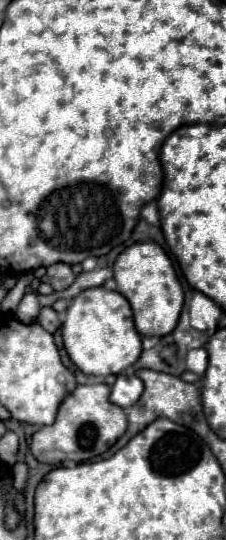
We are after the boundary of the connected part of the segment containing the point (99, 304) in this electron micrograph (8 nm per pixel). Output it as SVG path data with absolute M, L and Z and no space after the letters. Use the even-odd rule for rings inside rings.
M104 287L86 289L72 299L62 323L62 341L70 361L84 375L118 375L142 353L142 343L134 329L130 303L118 291L108 291Z

